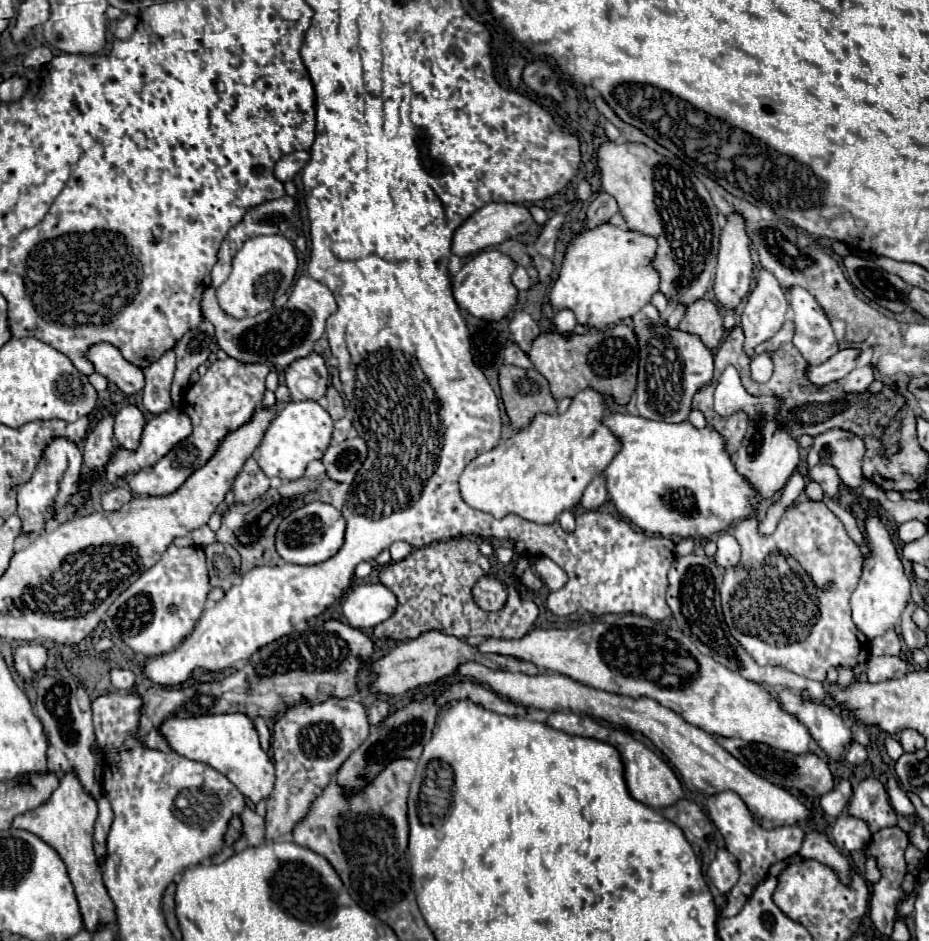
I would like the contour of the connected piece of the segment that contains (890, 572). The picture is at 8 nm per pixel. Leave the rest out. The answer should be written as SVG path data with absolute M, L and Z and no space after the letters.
M870 514L864 522L866 528L866 542L870 548L870 554L864 556L862 562L862 578L852 592L850 604L852 604L852 618L854 624L860 628L860 632L872 640L876 636L882 636L886 630L894 628L900 622L900 614L910 600L910 580L904 574L904 566L900 562L900 556L896 552L896 546L892 542L892 536L882 522L878 514Z

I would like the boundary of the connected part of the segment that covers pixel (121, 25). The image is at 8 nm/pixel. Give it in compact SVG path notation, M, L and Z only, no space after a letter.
M124 14L122 20L118 22L116 36L118 36L118 38L128 38L128 36L136 30L136 22L138 22L136 16L132 16L132 14Z

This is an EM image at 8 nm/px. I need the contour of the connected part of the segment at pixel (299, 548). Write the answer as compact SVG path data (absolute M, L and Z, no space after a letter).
M310 502L286 516L276 530L276 552L292 564L318 564L334 556L344 544L344 518L326 502Z

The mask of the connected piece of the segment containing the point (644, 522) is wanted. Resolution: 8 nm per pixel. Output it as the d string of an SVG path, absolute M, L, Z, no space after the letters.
M608 414L604 424L622 440L622 450L604 470L608 496L618 512L644 532L670 538L712 536L734 520L756 514L758 492L738 474L724 436L712 428L696 428L688 420L678 424L648 420L632 414Z

